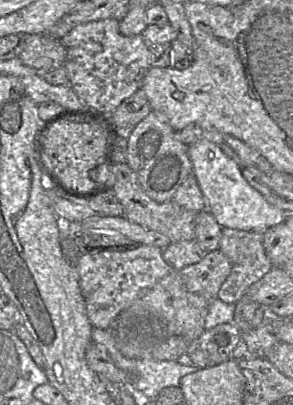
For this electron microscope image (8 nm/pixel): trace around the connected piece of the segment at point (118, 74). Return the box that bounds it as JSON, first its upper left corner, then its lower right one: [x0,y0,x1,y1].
[61,18,150,112]

